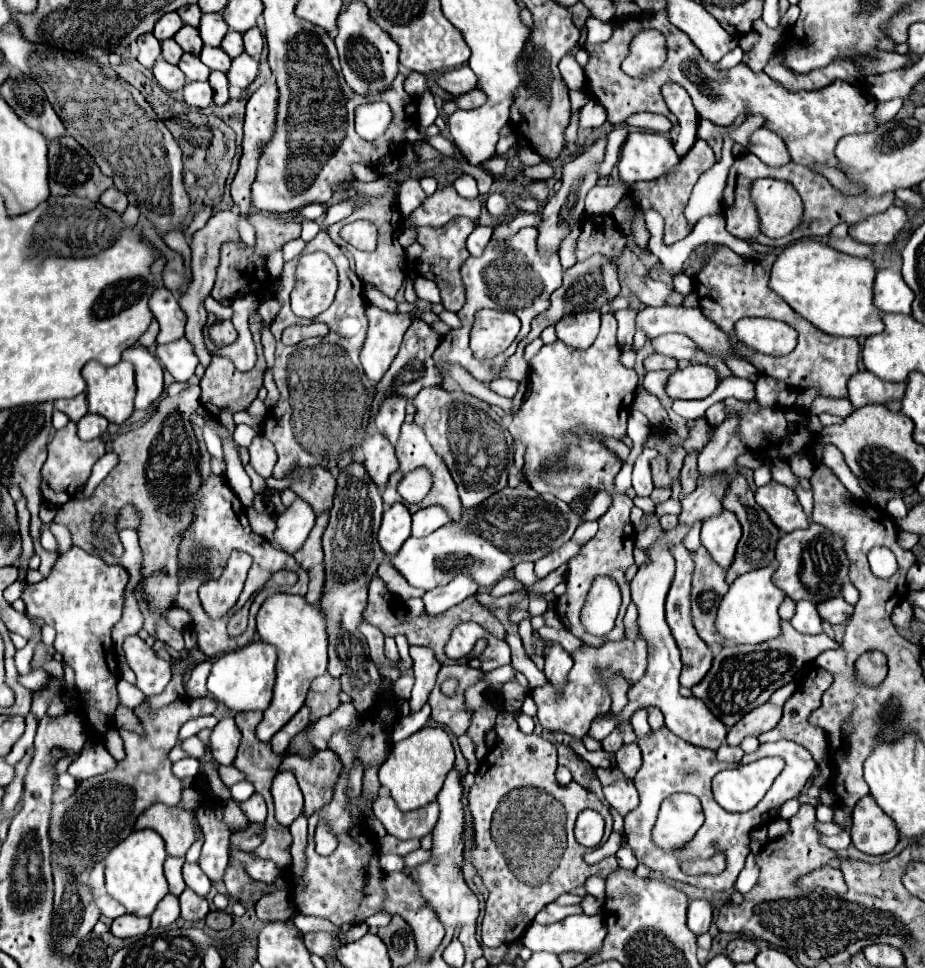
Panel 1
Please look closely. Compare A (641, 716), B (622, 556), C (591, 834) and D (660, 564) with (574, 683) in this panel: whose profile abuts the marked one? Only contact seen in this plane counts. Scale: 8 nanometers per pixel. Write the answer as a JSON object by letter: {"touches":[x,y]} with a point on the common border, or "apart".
{"A":"apart","B":{"touches":[603,643]},"C":"apart","D":{"touches":[647,660]}}

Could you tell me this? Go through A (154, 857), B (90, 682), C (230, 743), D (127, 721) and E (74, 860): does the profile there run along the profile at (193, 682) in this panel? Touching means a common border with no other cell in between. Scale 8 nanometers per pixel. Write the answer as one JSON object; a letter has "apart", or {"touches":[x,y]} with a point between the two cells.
{"A":"apart","B":"apart","C":"apart","D":"apart","E":{"touches":[200,697]}}

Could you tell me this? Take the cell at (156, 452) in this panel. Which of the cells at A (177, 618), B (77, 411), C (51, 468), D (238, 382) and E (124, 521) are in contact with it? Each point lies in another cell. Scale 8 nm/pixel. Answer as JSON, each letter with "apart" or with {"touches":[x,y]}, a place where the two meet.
{"A":{"touches":[169,621]},"B":"apart","C":{"touches":[65,502]},"D":{"touches":[200,394]},"E":{"touches":[134,510]}}

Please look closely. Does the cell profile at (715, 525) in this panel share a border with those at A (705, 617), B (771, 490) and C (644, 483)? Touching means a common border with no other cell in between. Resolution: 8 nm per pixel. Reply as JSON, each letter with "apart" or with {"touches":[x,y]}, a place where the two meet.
{"A":{"touches":[713,558]},"B":"apart","C":"apart"}

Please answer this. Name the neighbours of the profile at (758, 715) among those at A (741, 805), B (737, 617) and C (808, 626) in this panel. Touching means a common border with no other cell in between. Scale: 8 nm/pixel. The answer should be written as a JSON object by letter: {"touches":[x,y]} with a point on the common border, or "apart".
{"A":"apart","B":"apart","C":"apart"}

